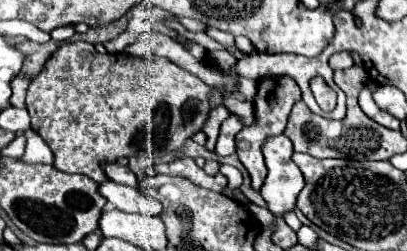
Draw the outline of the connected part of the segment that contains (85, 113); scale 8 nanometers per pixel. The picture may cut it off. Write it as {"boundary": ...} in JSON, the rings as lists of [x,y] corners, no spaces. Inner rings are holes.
{"boundary":[[[68,42],[52,54],[52,58],[44,64],[44,70],[30,82],[28,112],[32,118],[32,130],[38,132],[54,152],[56,168],[70,174],[84,174],[102,184],[110,180],[106,172],[102,172],[102,164],[110,164],[110,160],[116,162],[122,156],[130,158],[144,154],[146,140],[150,144],[148,152],[154,152],[154,148],[158,148],[164,154],[182,148],[188,138],[204,128],[212,110],[210,96],[214,92],[222,90],[208,86],[196,74],[184,70],[168,58],[138,58],[126,52],[100,54],[88,42]]]}

